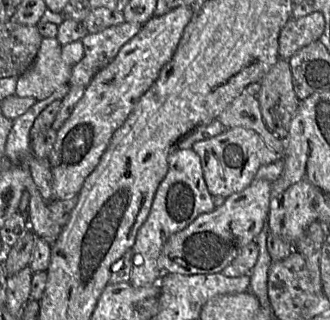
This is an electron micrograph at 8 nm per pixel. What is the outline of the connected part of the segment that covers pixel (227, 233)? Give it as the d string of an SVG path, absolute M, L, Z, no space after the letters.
M254 179L244 190L234 193L213 211L199 215L183 230L173 234L158 258L163 273L198 275L222 273L242 249L261 232L268 219L272 183Z

